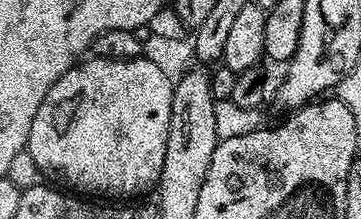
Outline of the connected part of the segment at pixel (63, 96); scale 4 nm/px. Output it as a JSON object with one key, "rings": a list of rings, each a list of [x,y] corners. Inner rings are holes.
{"rings":[[[144,56],[127,60],[86,57],[59,76],[47,96],[43,96],[43,104],[39,104],[35,120],[31,120],[27,148],[42,172],[62,178],[67,185],[74,186],[69,188],[82,190],[77,191],[82,195],[102,194],[105,200],[136,199],[136,194],[152,191],[161,178],[174,85],[158,65]]]}

